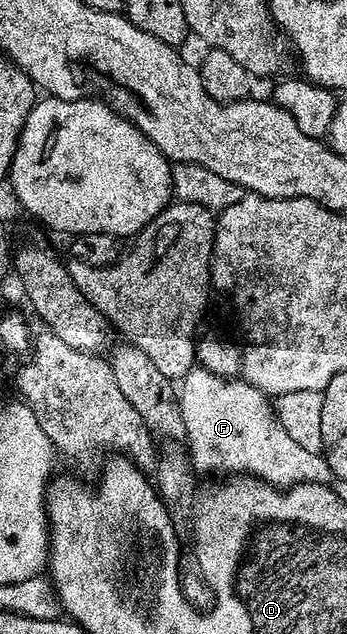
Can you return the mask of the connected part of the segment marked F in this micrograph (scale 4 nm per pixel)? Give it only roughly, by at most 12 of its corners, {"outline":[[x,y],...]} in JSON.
{"outline":[[195,367],[175,405],[217,469],[266,483],[330,476],[270,398]]}

